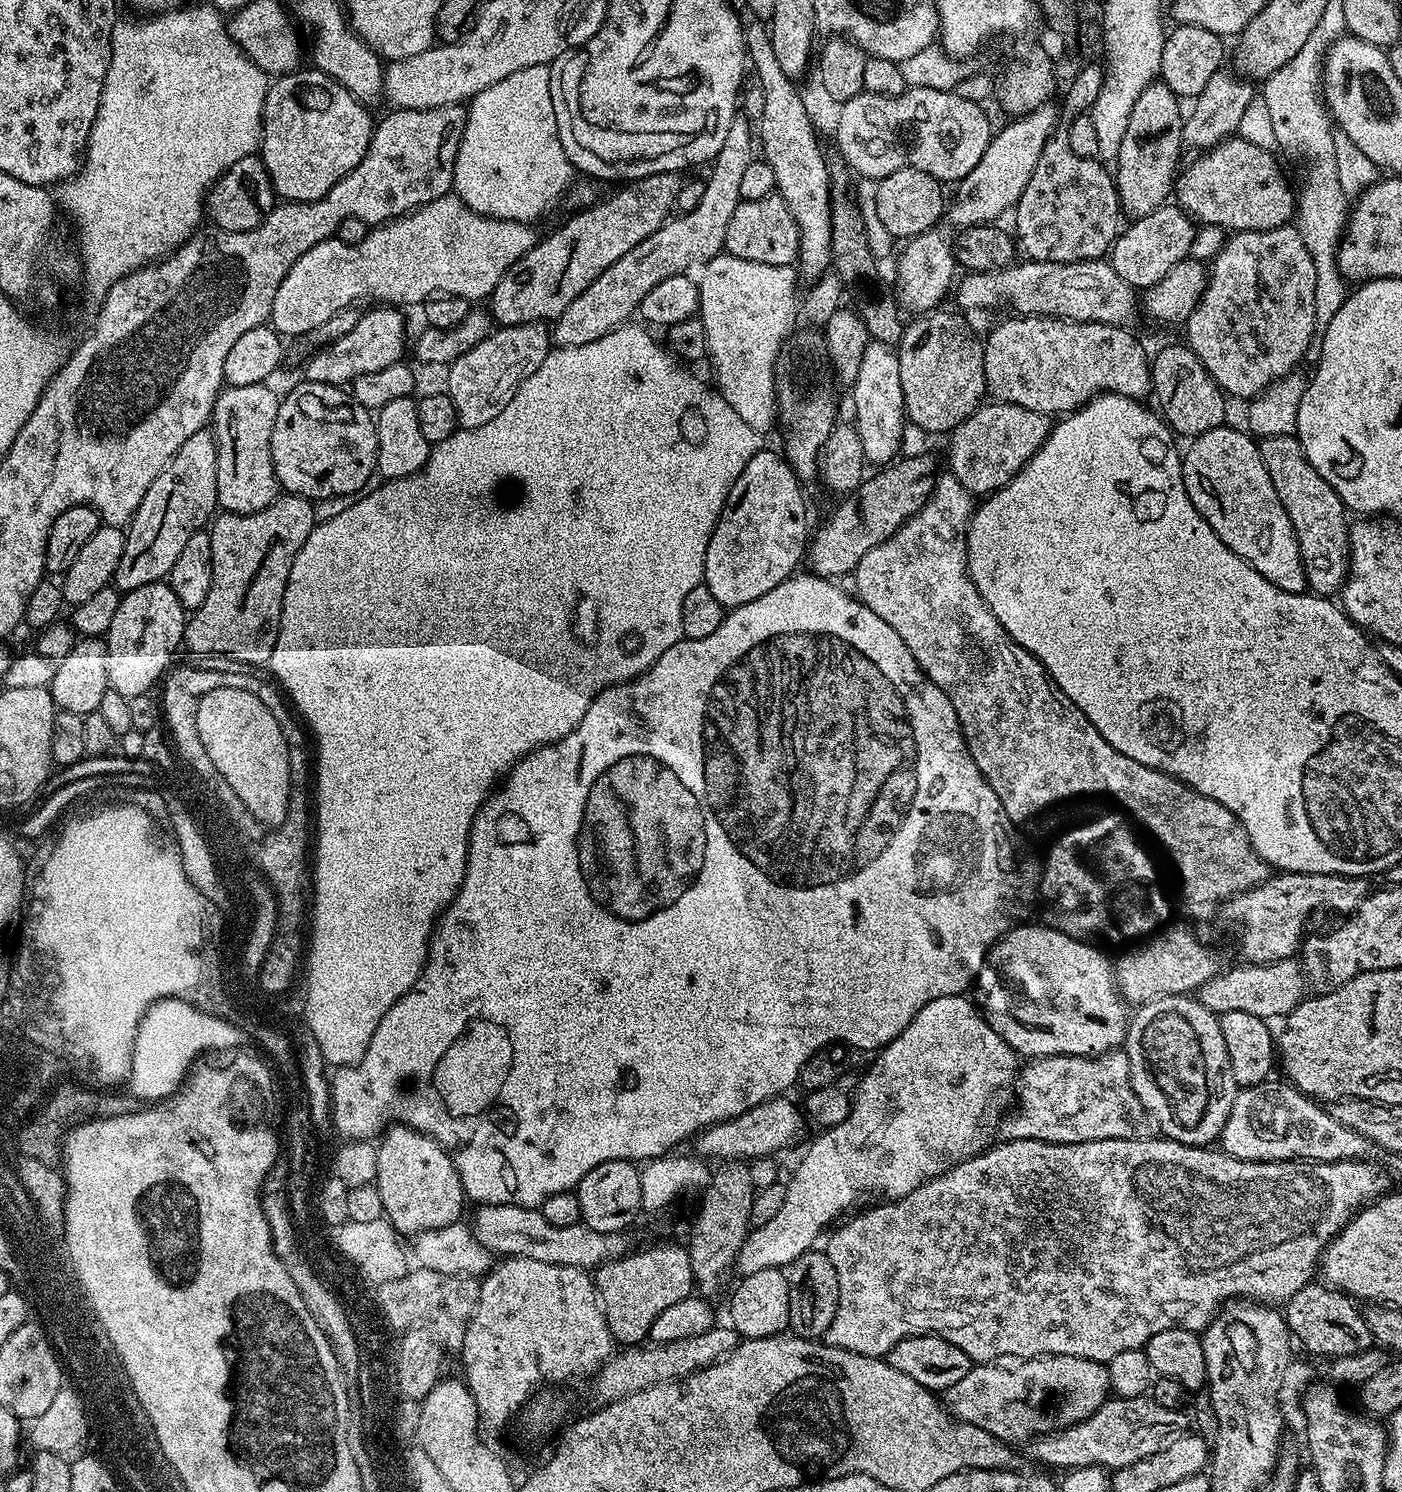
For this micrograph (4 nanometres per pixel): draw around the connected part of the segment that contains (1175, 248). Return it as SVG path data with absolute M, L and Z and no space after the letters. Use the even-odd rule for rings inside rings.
M1164 205L1129 225L1128 230L1123 229L1113 244L1110 263L1118 276L1137 290L1145 290L1158 283L1193 251L1196 224L1179 205Z

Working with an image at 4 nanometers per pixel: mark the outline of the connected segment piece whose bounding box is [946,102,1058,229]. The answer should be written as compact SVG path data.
M1055 103L1043 104L1025 116L1011 119L1004 129L993 135L986 154L982 154L982 162L970 170L965 180L959 181L956 192L957 204L947 209L947 219L956 223L957 229L973 228L976 224L995 221L995 216L1003 208L1015 209L1022 198L1022 190L1026 190L1026 182L1030 182L1030 174L1034 174L1034 166L1038 166L1038 154L1042 154L1042 146L1058 127L1058 108Z

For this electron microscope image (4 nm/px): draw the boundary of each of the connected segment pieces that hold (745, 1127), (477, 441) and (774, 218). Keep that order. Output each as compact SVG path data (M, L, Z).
M787 1095L775 1096L773 1100L762 1102L742 1114L738 1114L734 1119L727 1120L721 1124L714 1124L710 1128L704 1129L695 1137L695 1151L701 1157L709 1158L713 1156L716 1162L726 1160L747 1161L749 1158L768 1158L779 1148L788 1148L800 1136L800 1131L806 1125L806 1117L801 1105L792 1100L788 1100Z
M629 322L629 323L626 323L626 324L622 324L622 325L620 325L620 327L618 327L618 328L615 328L615 329L614 329L614 330L610 330L610 334L602 334L602 338L598 338L598 339L597 339L597 340L595 340L595 341L594 341L594 342L586 342L586 346L570 346L570 347L569 347L569 348L566 348L566 347L563 347L563 346L556 346L556 347L553 347L553 348L552 348L552 349L551 349L551 351L549 351L549 353L548 353L548 356L547 356L547 358L545 358L545 359L544 359L544 361L543 361L543 362L542 362L542 366L538 366L538 370L534 370L534 374L530 374L530 375L529 375L529 376L528 376L528 377L526 377L526 378L525 378L525 380L524 380L524 381L522 381L522 382L521 382L521 384L520 384L520 385L519 385L519 386L518 386L518 390L517 390L517 391L516 391L516 393L515 393L515 394L514 394L514 398L513 398L513 399L512 399L512 401L511 401L511 402L510 402L510 406L506 406L506 410L502 410L502 414L498 414L498 418L494 418L494 419L493 419L493 420L491 420L491 421L490 421L490 422L486 422L486 426L478 426L478 427L477 427L477 428L460 428L460 429L459 429L459 430L457 430L457 431L454 431L454 432L453 432L453 433L452 433L452 434L450 434L450 436L449 436L449 437L448 437L448 438L446 438L446 440L445 440L445 441L440 441L440 442L438 442L438 443L437 443L437 444L433 444L433 445L431 445L431 448L430 448L430 451L429 451L429 453L428 453L428 460L427 460L427 462L426 462L426 463L425 463L425 464L424 464L424 467L423 467L423 468L421 468L421 469L420 469L420 471L419 471L419 472L416 472L416 473L414 473L414 474L413 474L413 475L412 475L412 476L403 476L403 477L402 477L402 478L398 478L398 479L397 479L397 480L389 480L389 479L385 479L385 480L384 480L384 481L383 481L383 483L382 483L382 484L380 484L380 485L379 485L379 486L378 486L378 488L377 488L377 489L374 489L374 490L373 490L373 492L372 492L372 493L370 493L370 494L368 494L368 495L365 495L365 496L364 496L364 497L363 497L363 498L362 498L362 500L361 500L361 501L360 501L360 502L357 502L357 503L355 503L355 504L354 504L354 506L351 506L351 507L348 507L348 508L347 508L347 509L346 509L346 510L345 510L345 511L343 511L343 512L342 512L342 514L339 514L339 515L335 515L335 517L334 517L334 518L330 518L330 520L329 520L329 521L322 521L322 522L320 522L320 523L316 523L316 525L314 525L314 526L313 526L313 527L312 527L312 529L311 529L311 530L310 530L310 538L306 538L306 542L302 542L302 550L298 550L298 554L297 554L297 555L296 555L296 557L295 557L295 558L294 558L294 562L293 562L293 563L292 563L292 565L291 565L291 566L290 566L290 578L289 578L289 579L288 579L288 585L287 585L287 586L286 586L286 590L285 590L285 591L284 591L284 605L283 605L283 606L282 606L282 618L281 618L281 619L280 619L280 629L279 629L279 630L278 630L278 638L277 638L277 639L276 639L276 645L275 645L275 646L274 646L274 650L273 650L273 651L272 651L272 657L270 657L270 658L269 658L269 660L268 660L268 662L267 662L267 665L266 665L266 668L267 668L267 671L268 671L268 670L270 670L270 671L272 671L272 672L273 672L273 674L274 674L274 675L276 675L276 678L275 678L275 677L274 677L274 680L275 680L275 683L276 683L276 684L277 684L277 685L279 685L279 687L280 687L280 688L281 688L281 689L283 689L283 691L284 691L284 692L285 692L285 693L286 693L286 696L287 696L287 699L288 699L288 700L289 700L289 701L290 701L290 704L291 704L291 707L292 707L292 708L293 708L293 709L295 709L295 711L296 711L296 712L297 712L297 713L299 713L299 715L300 715L300 716L301 716L301 717L302 717L302 720L303 720L303 723L304 723L304 724L305 724L305 725L306 725L306 728L307 728L307 731L308 731L308 732L309 732L309 733L310 733L310 736L311 736L311 739L312 739L312 740L313 740L313 741L314 741L314 739L316 739L316 754L315 754L315 750L314 750L314 872L315 872L315 868L316 868L316 873L314 873L314 879L315 879L315 880L317 880L317 882L318 882L318 883L319 883L319 884L320 884L320 897L318 897L318 899L317 899L317 900L316 900L316 905L315 905L315 906L314 906L314 947L313 947L313 957L312 957L312 965L313 965L313 977L312 977L312 978L310 978L310 979L309 979L309 980L308 980L308 988L309 988L309 989L310 989L310 991L312 991L312 996L311 996L311 997L310 997L310 999L309 999L309 1000L308 1000L308 1001L307 1001L307 1002L306 1002L306 1015L307 1015L307 1016L308 1016L308 1017L309 1017L309 1018L310 1018L310 1019L311 1019L311 1022L312 1022L312 1027L310 1027L310 1029L308 1029L308 1030L307 1030L307 1035L308 1035L308 1036L309 1036L309 1037L310 1037L310 1038L312 1038L312 1039L310 1039L310 1040L311 1040L311 1043L312 1043L312 1044L313 1044L313 1045L315 1045L315 1046L316 1046L316 1047L317 1047L317 1048L318 1048L318 1050L320 1050L320 1051L321 1051L321 1056L322 1056L322 1058L323 1058L323 1059L324 1059L324 1060L325 1060L325 1061L327 1061L327 1060L329 1060L329 1059L330 1059L330 1058L334 1058L334 1059L335 1059L335 1061L336 1061L336 1063L337 1063L337 1065L338 1065L338 1066L342 1066L342 1065L344 1065L344 1066L354 1066L354 1065L355 1065L355 1064L356 1064L356 1063L357 1063L357 1062L358 1062L358 1061L360 1061L360 1060L361 1060L361 1059L362 1059L362 1057L364 1057L364 1055L365 1055L365 1054L366 1054L366 1046L370 1046L370 1038L374 1038L374 1030L378 1030L378 1022L382 1022L382 1018L383 1018L383 1017L384 1017L384 1015L385 1015L385 1014L386 1014L386 1013L387 1013L387 1012L388 1012L388 1011L389 1011L389 1010L390 1010L390 1006L394 1006L394 1002L398 1002L398 1001L399 1001L399 1000L401 1000L401 998L403 998L403 996L405 996L405 994L407 994L407 993L408 993L408 992L409 992L409 990L411 990L411 989L412 989L412 987L414 987L414 986L415 986L415 985L416 985L416 979L417 979L417 978L419 978L419 976L420 976L420 975L421 975L421 974L422 974L422 970L423 970L423 969L424 969L424 961L425 961L425 960L427 960L427 959L428 959L428 945L429 945L429 943L430 943L430 941L431 941L431 938L432 938L432 929L433 929L433 927L434 927L434 921L435 921L435 920L436 920L436 919L437 919L437 917L439 917L439 915L440 915L440 913L441 913L441 912L443 912L443 911L444 911L444 909L445 909L445 908L447 908L447 907L448 907L448 905L449 905L449 904L451 904L451 903L452 903L452 897L453 897L453 895L454 895L454 893L455 893L455 892L456 892L456 891L457 891L457 889L459 889L459 887L460 887L460 884L461 884L461 883L462 883L462 881L463 881L463 880L464 880L464 867L465 867L465 866L466 866L466 865L468 865L468 833L469 833L469 832L471 832L471 830L472 830L472 820L473 820L473 818L475 818L475 817L476 817L476 811L477 811L477 810L478 810L478 809L480 809L480 808L481 808L481 806L483 806L483 805L484 805L484 802L485 802L485 800L487 800L487 799L488 799L488 797L489 797L489 795L490 795L490 793L491 793L491 792L492 792L492 791L493 791L493 788L494 788L494 785L492 785L492 783L494 783L494 782L495 782L495 780L496 780L496 779L498 779L498 780L497 780L497 781L499 781L499 780L500 780L500 779L501 779L501 778L504 778L504 777L507 777L507 775L508 775L508 773L509 773L509 772L511 772L511 771L512 771L512 768L513 768L513 766L515 766L515 764L517 764L517 763L518 763L518 761L520 761L520 760L521 760L521 759L522 759L522 758L523 758L523 756L529 756L529 754L531 754L531 752L535 752L535 751L536 751L536 749L537 749L537 748L545 748L545 746L546 746L546 745L547 745L547 744L557 744L557 742L558 742L558 741L560 741L560 740L561 740L561 739L562 739L562 738L566 738L566 734L570 734L570 733L571 733L571 732L572 732L572 731L573 731L573 730L575 730L575 729L576 729L576 727L577 727L577 726L578 726L578 722L582 722L582 718L586 718L586 710L590 710L590 706L591 706L591 705L592 705L592 703L593 703L593 702L594 702L594 698L595 698L595 697L596 697L596 695L598 695L598 693L599 693L599 692L602 692L602 691L604 691L604 689L605 689L605 688L610 688L610 687L612 687L612 685L614 685L614 684L624 684L624 683L625 683L625 682L627 682L627 680L632 680L632 679L633 679L633 678L634 678L634 677L635 677L635 676L640 676L640 675L641 675L641 674L642 674L642 673L643 673L643 672L644 672L644 671L645 671L645 670L647 670L647 669L648 669L648 668L649 668L649 667L650 667L650 666L654 666L654 662L658 662L658 658L662 658L662 654L666 654L666 650L670 650L670 646L674 646L674 645L675 645L675 644L676 644L676 643L677 643L677 642L678 642L678 641L679 641L679 640L680 640L680 639L682 639L682 637L683 637L683 635L684 635L684 631L683 631L683 630L682 630L682 602L686 602L686 594L690 594L690 590L694 590L694 586L698 586L698 585L699 585L699 584L701 584L701 582L702 582L702 581L703 581L703 578L704 578L704 563L705 563L705 562L706 562L706 546L710 546L710 534L711 534L711 533L712 533L712 531L713 531L713 530L714 530L714 526L715 526L715 525L716 525L716 523L717 523L717 522L718 522L718 518L719 518L719 517L720 517L720 515L721 515L721 514L722 514L722 510L723 510L723 509L724 509L724 503L726 503L726 501L727 501L727 500L728 500L728 495L729 495L729 494L730 494L730 490L731 490L731 489L732 489L732 487L733 487L733 486L734 486L734 482L738 482L738 474L742 474L742 470L746 470L746 462L750 462L750 458L754 458L754 454L758 454L758 453L759 453L759 452L760 452L760 451L762 451L762 444L760 444L760 440L762 440L762 436L761 436L761 433L759 433L759 432L756 432L756 431L754 431L754 430L753 430L753 429L752 429L752 427L751 427L751 426L746 426L746 422L742 422L742 418L741 418L741 417L739 417L739 415L738 415L738 413L736 413L736 411L735 411L735 410L733 410L733 409L732 409L732 407L731 407L731 406L730 406L730 402L726 402L726 398L722 398L722 397L721 397L721 396L720 396L720 393L719 393L719 392L717 392L717 391L715 391L715 390L713 390L713 389L712 389L712 388L711 388L711 387L709 387L709 385L708 385L708 388L709 388L709 389L708 389L708 388L707 388L707 386L706 386L706 385L704 385L704 384L700 384L700 380L699 380L699 378L698 378L698 377L696 377L696 376L691 376L691 374L690 374L690 373L688 373L688 372L683 372L683 370L682 370L682 369L680 369L680 368L683 368L683 367L681 367L681 365L680 365L680 364L679 364L679 363L677 363L677 361L676 361L676 360L675 360L675 359L673 359L673 357L672 357L672 356L671 356L671 355L670 355L670 352L669 352L669 349L668 349L668 348L667 348L667 347L665 347L665 345L664 345L664 344L663 344L663 343L661 343L661 341L660 341L660 344L661 344L661 345L660 345L660 344L659 344L659 342L658 342L658 341L656 341L656 340L655 340L655 338L654 338L654 337L652 337L652 336L651 336L651 334L650 334L650 333L648 333L648 332L647 332L647 330L648 330L648 331L649 331L649 329L648 329L648 328L647 328L647 327L644 327L644 328L639 328L639 326L638 326L638 325L636 325L636 322Z
M778 194L766 198L741 200L726 228L723 251L730 256L760 262L770 266L795 265L800 255L800 231L794 214Z

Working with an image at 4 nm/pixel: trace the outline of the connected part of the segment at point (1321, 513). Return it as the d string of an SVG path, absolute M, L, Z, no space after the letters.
M1295 435L1266 436L1259 441L1259 445L1262 462L1266 462L1266 470L1294 526L1308 588L1318 596L1335 597L1344 587L1344 579L1348 576L1349 513L1330 482L1326 482L1326 478L1322 478L1322 474L1310 466Z

